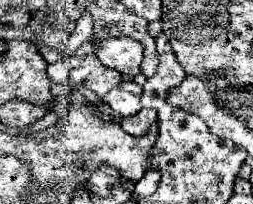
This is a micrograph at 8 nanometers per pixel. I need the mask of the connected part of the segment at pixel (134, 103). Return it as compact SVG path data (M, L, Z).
M120 82L114 86L104 98L104 106L110 108L112 116L134 116L142 106L140 106L140 94L142 88L136 86L136 82Z

